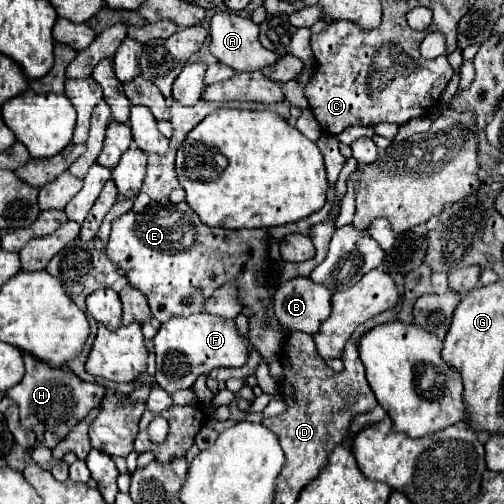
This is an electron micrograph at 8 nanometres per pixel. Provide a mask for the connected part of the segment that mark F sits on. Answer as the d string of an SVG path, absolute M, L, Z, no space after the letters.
M210 313L172 317L162 323L154 337L154 349L158 369L156 381L170 395L180 389L190 389L198 375L206 375L218 367L242 367L248 361L248 345L238 335L234 319L224 319Z

